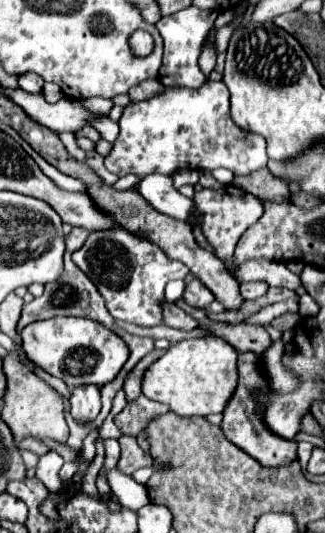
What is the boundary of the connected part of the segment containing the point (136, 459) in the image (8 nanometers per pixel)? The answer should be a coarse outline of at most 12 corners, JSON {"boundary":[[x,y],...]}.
{"boundary":[[122,435],[118,469],[132,475],[152,465],[136,437]]}

